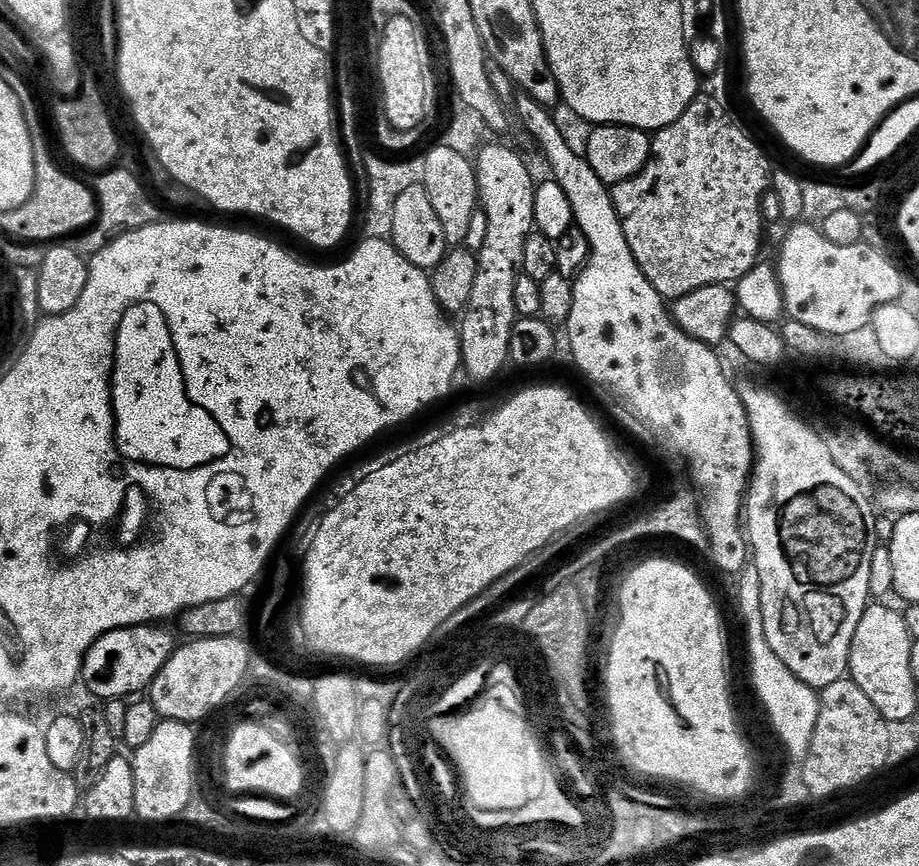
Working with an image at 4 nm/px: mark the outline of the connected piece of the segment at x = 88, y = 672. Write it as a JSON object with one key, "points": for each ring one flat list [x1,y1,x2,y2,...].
{"points":[[167,627,119,628,99,636,84,656,82,684,88,687,89,694,97,696,100,702,107,702,132,698,143,693,140,692,143,688,144,691,151,689,154,678,178,647,164,628]]}

